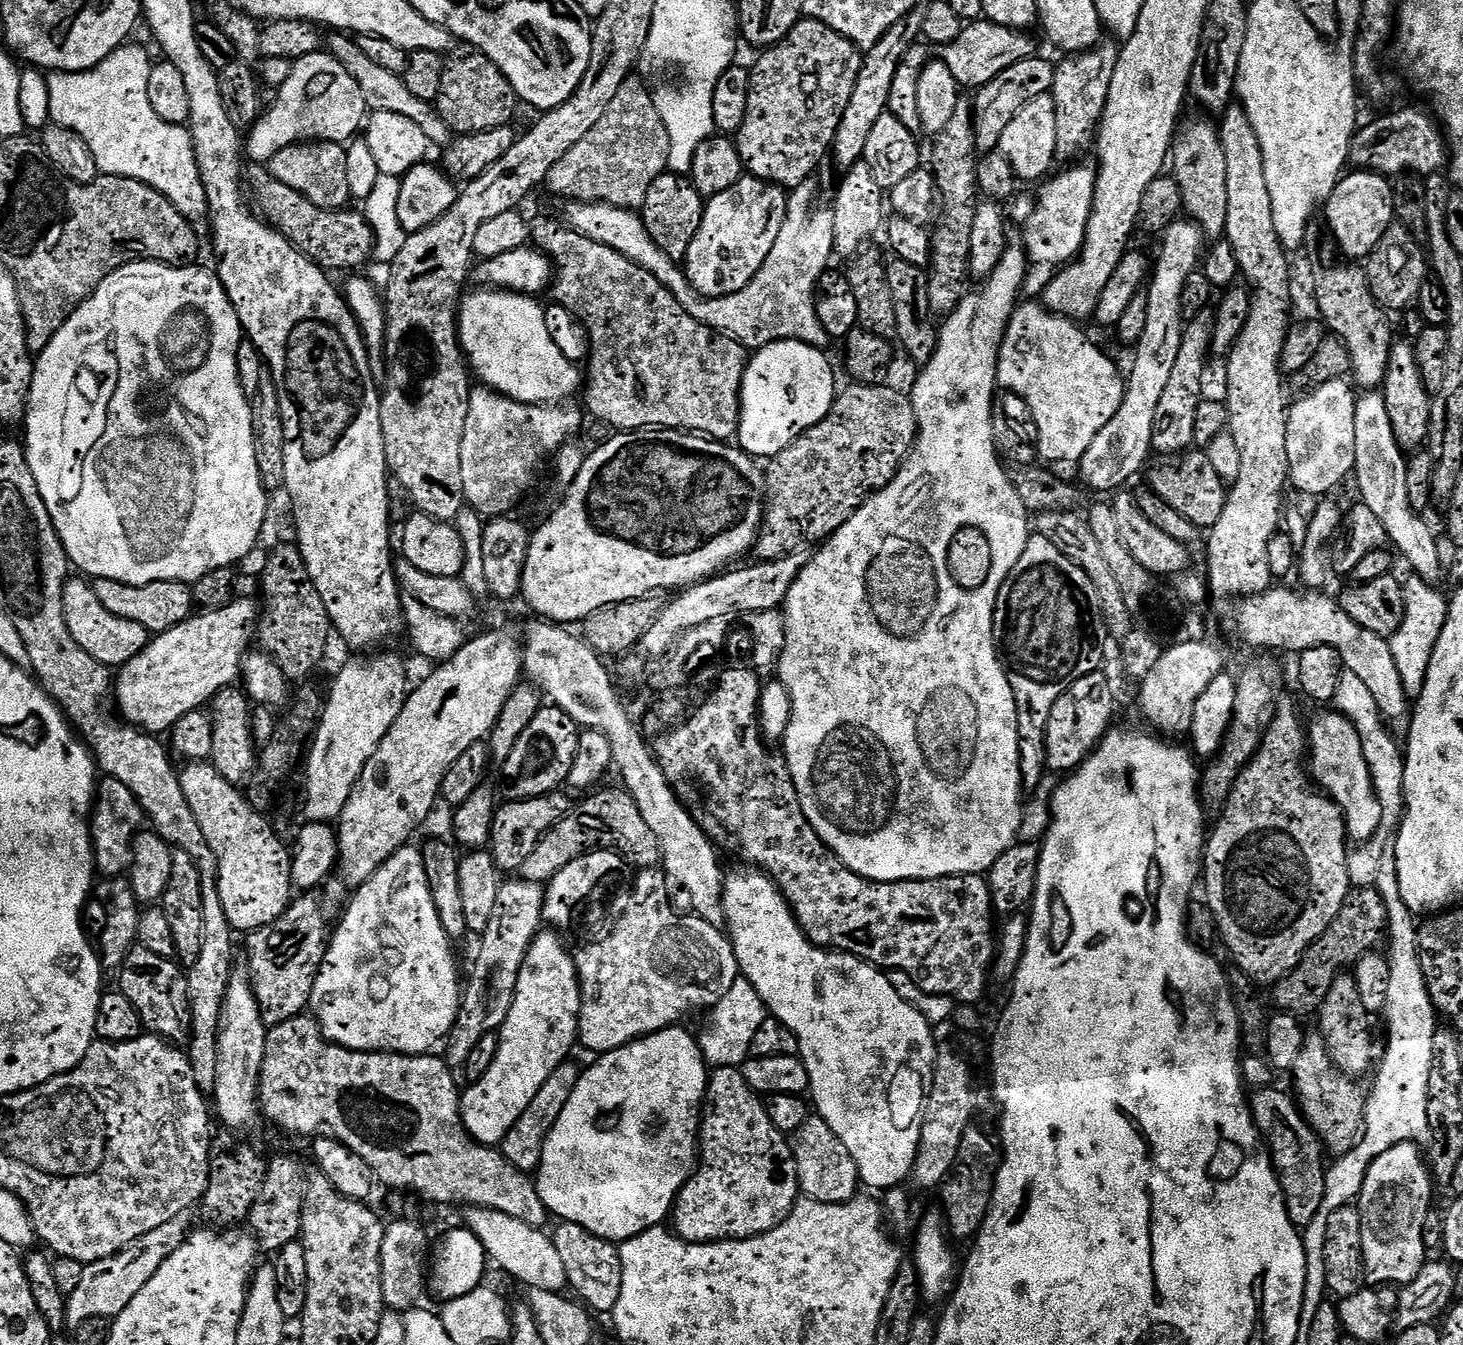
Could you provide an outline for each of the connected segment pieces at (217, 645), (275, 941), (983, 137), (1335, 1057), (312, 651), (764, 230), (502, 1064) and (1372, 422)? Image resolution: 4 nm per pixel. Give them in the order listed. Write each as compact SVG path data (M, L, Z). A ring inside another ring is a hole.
M252 598L235 599L222 610L201 611L189 616L186 622L153 635L142 654L138 654L138 658L130 658L130 662L126 662L115 677L114 695L121 717L145 732L164 734L176 725L178 718L201 711L223 688L233 687L241 679L244 658L250 652L248 643L254 640L253 629L258 624L255 603L257 601Z
M300 894L293 899L288 908L274 922L247 933L248 940L248 965L246 971L252 982L254 998L260 1007L262 1022L265 1028L270 1029L282 1022L290 1022L290 1018L305 1015L312 1003L314 982L320 973L322 962L328 953L330 939L330 924L328 928L328 912L320 900L315 900L315 895Z
M1034 54L1029 60L1014 62L998 78L994 78L983 88L975 93L974 111L976 113L976 151L980 154L987 154L997 151L1000 146L1002 133L1006 126L1014 122L1014 114L1022 110L1029 100L1039 96L1049 95L1056 81L1056 64L1053 61L1043 60L1040 54Z
M1341 974L1334 978L1334 982L1330 986L1330 994L1326 994L1326 998L1322 1002L1322 1006L1320 1007L1320 1011L1318 1013L1318 1019L1320 1019L1320 1028L1318 1028L1318 1035L1322 1037L1324 1040L1324 1045L1326 1046L1326 1050L1330 1054L1330 1058L1332 1059L1332 1065L1342 1073L1343 1076L1349 1078L1360 1078L1360 1075L1363 1074L1364 1071L1367 1070L1368 1066L1373 1065L1374 1056L1372 1060L1372 1024L1370 1021L1370 1013L1366 1010L1366 1006L1362 1006L1362 998L1358 998L1358 986L1356 985L1355 975L1352 974Z
M292 542L280 544L271 553L265 572L259 579L259 587L264 594L264 604L268 613L263 613L258 624L258 644L290 682L304 682L320 664L328 639L333 639L334 629L318 590L309 582L304 571L304 559L299 547Z
M745 176L730 190L711 197L705 203L702 226L690 242L682 267L700 296L729 296L746 287L770 258L778 234L786 222L788 192L777 184L767 184L754 176Z
M541 930L532 939L530 950L518 970L518 984L514 990L514 1000L510 1006L510 1014L506 1014L506 1022L498 1033L498 1050L494 1054L494 1062L490 1062L490 1070L482 1074L480 1080L473 1080L463 1089L460 1098L460 1117L464 1120L464 1128L473 1140L479 1144L498 1146L506 1138L510 1126L518 1122L518 1114L530 1106L530 1098L542 1090L542 1082L558 1070L558 1066L569 1059L568 1056L578 1044L580 1031L580 975L576 973L576 961L573 953L564 949L557 933L552 930Z
M1376 390L1365 391L1357 399L1354 410L1354 481L1360 487L1359 499L1377 516L1378 522L1382 522L1391 547L1406 557L1415 575L1436 582L1446 566L1438 558L1437 533L1432 533L1426 519L1411 509L1406 487L1408 459L1394 438L1394 426L1390 426L1390 413L1383 395Z

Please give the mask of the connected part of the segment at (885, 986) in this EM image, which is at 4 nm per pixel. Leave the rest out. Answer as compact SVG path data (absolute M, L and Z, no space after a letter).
M740 866L737 872L730 871L723 877L724 884L724 912L726 923L726 932L732 942L732 949L736 955L736 961L740 967L740 976L758 990L758 998L762 998L765 1008L775 1019L784 1024L792 1031L794 1038L798 1038L800 1043L799 1057L803 1060L808 1071L808 1086L810 1089L810 1100L814 1105L815 1111L834 1130L836 1137L850 1150L850 1158L854 1158L854 1166L858 1166L858 1174L865 1185L869 1184L872 1188L884 1188L883 1190L896 1190L901 1187L900 1184L905 1179L909 1179L912 1162L916 1159L916 1148L920 1145L920 1125L917 1117L908 1116L908 1112L923 1113L926 1093L930 1087L930 1077L932 1067L936 1065L936 1054L938 1043L932 1037L934 1032L933 1025L928 1023L927 1018L920 1013L910 1002L898 994L898 990L888 981L887 975L875 964L869 964L866 960L859 960L856 956L850 956L846 952L838 952L826 948L817 948L815 944L806 939L804 932L796 921L788 903L784 901L784 895L781 894L776 883L765 876L763 871L749 870L747 867Z

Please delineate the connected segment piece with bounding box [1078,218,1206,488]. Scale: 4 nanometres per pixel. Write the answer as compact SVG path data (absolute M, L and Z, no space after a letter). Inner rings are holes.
M1181 218L1165 230L1161 240L1164 241L1160 244L1160 257L1154 260L1146 284L1146 330L1134 346L1136 361L1132 364L1132 373L1126 376L1124 401L1118 414L1114 414L1114 418L1110 418L1110 422L1098 430L1094 442L1090 442L1086 454L1082 454L1078 462L1081 478L1096 488L1103 484L1124 484L1134 479L1140 471L1145 471L1152 452L1154 410L1158 410L1162 390L1166 390L1166 382L1170 382L1170 374L1182 346L1186 323L1182 308L1183 287L1187 279L1201 267L1206 252L1206 237L1191 218Z

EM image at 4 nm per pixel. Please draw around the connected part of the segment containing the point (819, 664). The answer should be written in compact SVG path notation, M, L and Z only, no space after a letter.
M1010 246L1002 254L1002 262L998 264L994 270L994 274L988 276L980 289L969 291L965 295L964 301L954 309L953 312L947 313L943 317L942 323L938 328L938 339L936 341L936 349L930 358L930 362L923 365L920 377L916 380L916 385L910 388L910 399L914 406L914 414L916 415L916 430L917 438L916 445L912 447L912 452L908 455L903 466L898 470L895 476L888 485L882 490L878 490L870 499L864 501L858 511L856 511L847 522L845 522L835 534L829 536L827 540L823 541L815 549L816 552L812 556L812 561L805 563L801 567L798 578L790 586L788 597L783 602L782 611L784 614L784 626L786 640L784 642L784 649L780 655L780 662L778 665L779 683L783 684L784 688L790 694L792 699L792 713L790 714L790 722L786 726L784 735L782 737L782 755L788 764L788 769L792 775L794 786L798 790L798 802L802 806L802 814L806 814L806 818L810 822L810 826L818 834L818 838L822 841L831 852L839 858L842 863L860 876L865 876L868 880L876 880L879 884L893 884L899 880L937 880L943 876L984 876L988 874L998 858L1001 858L1004 851L1011 848L1017 843L1017 836L1019 834L1020 820L1023 818L1024 807L1020 795L1026 792L1023 784L1020 782L1020 759L1018 758L1018 710L1014 702L1014 690L1010 690L1010 682L1008 681L1007 671L1002 663L1002 657L996 647L996 639L992 633L992 619L996 613L996 599L1000 593L1001 586L1006 582L1006 578L1014 570L1014 566L1018 562L1018 558L1022 558L1022 550L1026 550L1026 542L1030 535L1028 529L1028 520L1030 513L1027 512L1022 506L1022 498L1018 498L1018 490L1014 490L1012 485L1011 475L1006 471L1004 473L1005 465L1002 463L1000 454L996 450L996 443L994 442L994 430L992 425L994 423L994 415L992 416L992 399L995 398L996 392L998 393L998 381L996 378L996 363L1000 360L1000 343L1004 340L1004 331L1008 329L1008 323L1012 321L1012 315L1016 313L1018 301L1021 299L1020 291L1024 288L1024 279L1028 276L1028 268L1030 269L1030 261L1027 251L1023 247L1016 248Z

